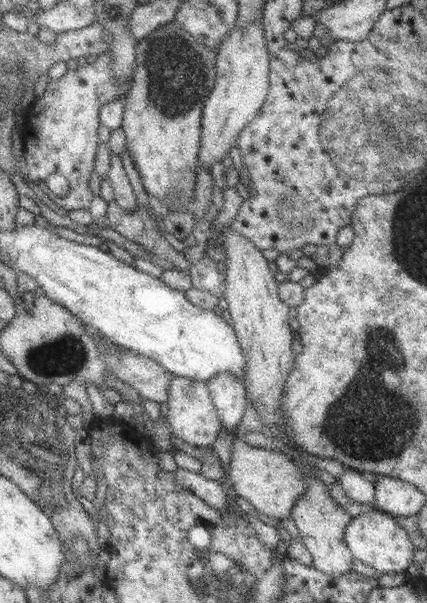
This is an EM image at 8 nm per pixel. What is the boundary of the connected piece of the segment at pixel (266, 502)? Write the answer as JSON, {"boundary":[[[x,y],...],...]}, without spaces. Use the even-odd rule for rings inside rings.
{"boundary":[[[236,436],[232,443],[229,477],[234,493],[247,499],[258,513],[277,520],[291,517],[291,508],[305,489],[303,473],[293,457],[278,450],[253,447],[242,436]]]}

